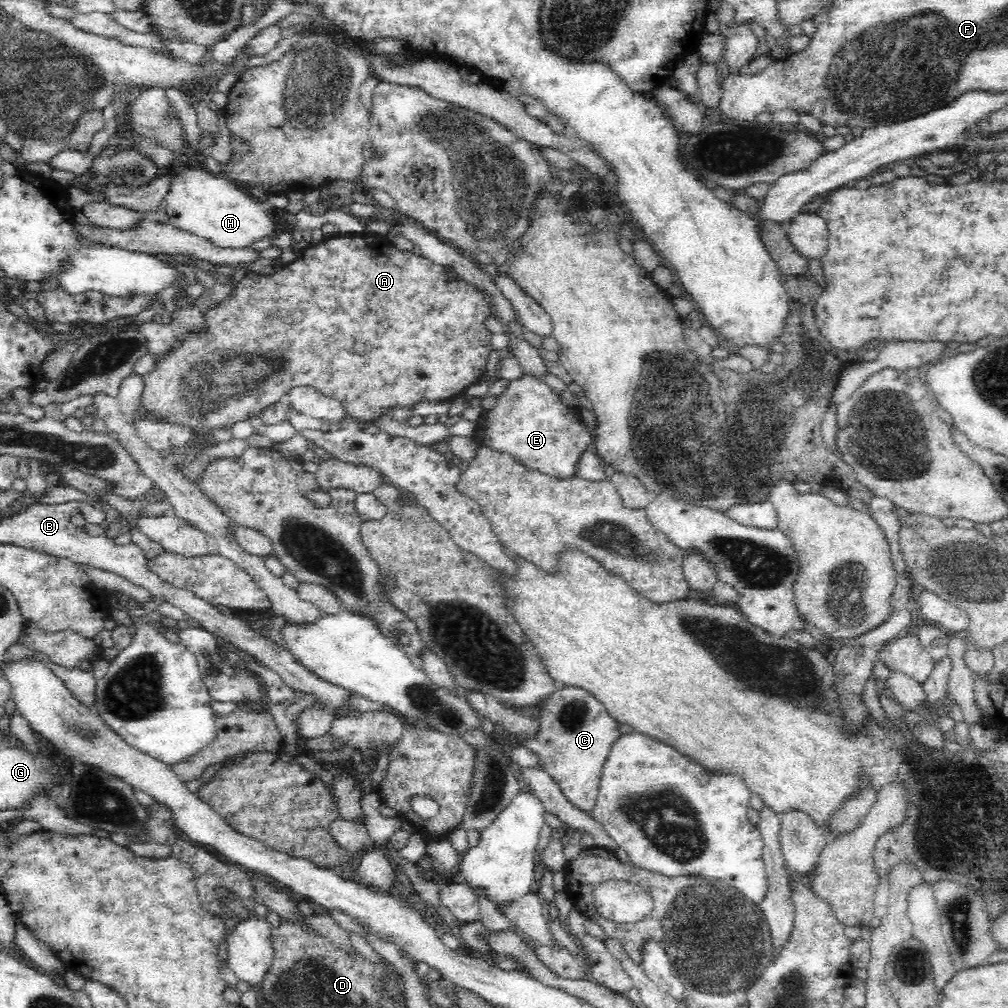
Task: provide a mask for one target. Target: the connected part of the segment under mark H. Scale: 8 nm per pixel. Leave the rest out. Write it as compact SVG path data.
M185 160L185 167L174 173L170 193L164 198L164 211L172 226L224 248L246 248L274 234L274 220L268 216L268 209L243 186L198 168L193 161Z

